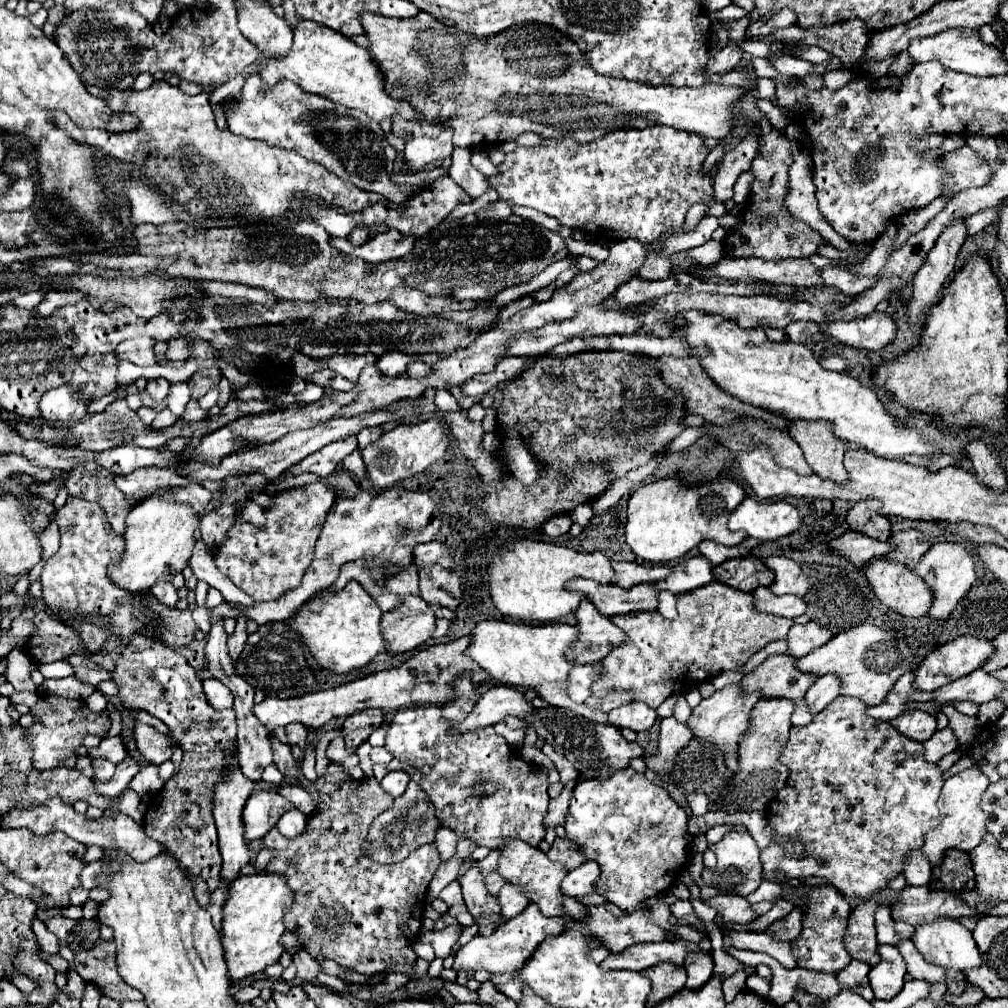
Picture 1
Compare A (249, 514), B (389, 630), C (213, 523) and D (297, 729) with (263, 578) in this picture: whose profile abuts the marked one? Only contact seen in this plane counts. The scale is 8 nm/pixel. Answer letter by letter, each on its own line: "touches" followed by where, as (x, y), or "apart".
A: touches (251, 522)
B: apart
C: touches (226, 532)
D: apart

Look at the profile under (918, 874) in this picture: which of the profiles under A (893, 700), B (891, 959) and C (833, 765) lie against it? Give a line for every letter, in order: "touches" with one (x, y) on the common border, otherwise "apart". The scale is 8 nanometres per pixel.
A: apart
B: apart
C: touches (907, 857)

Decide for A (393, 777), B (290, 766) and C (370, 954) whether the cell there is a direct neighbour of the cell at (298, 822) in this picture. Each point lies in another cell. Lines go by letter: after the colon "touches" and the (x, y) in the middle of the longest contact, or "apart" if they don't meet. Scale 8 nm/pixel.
A: apart
B: apart
C: touches (294, 836)

